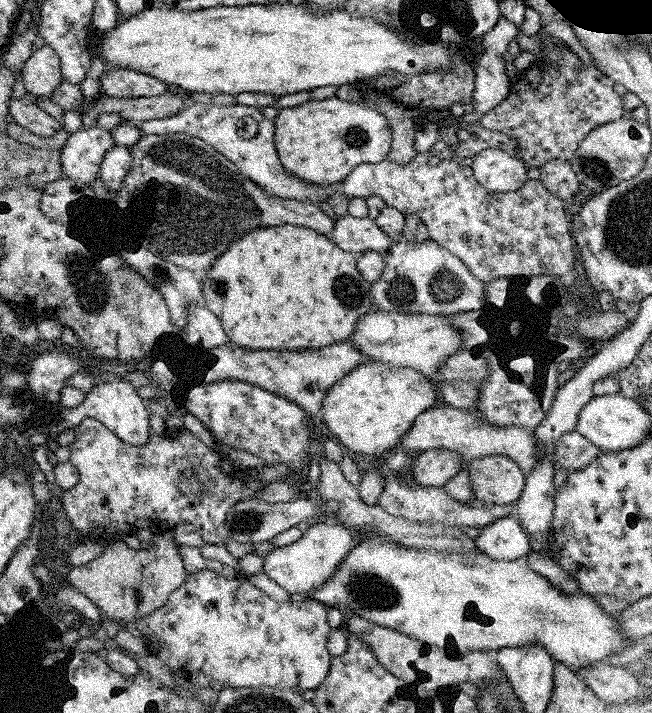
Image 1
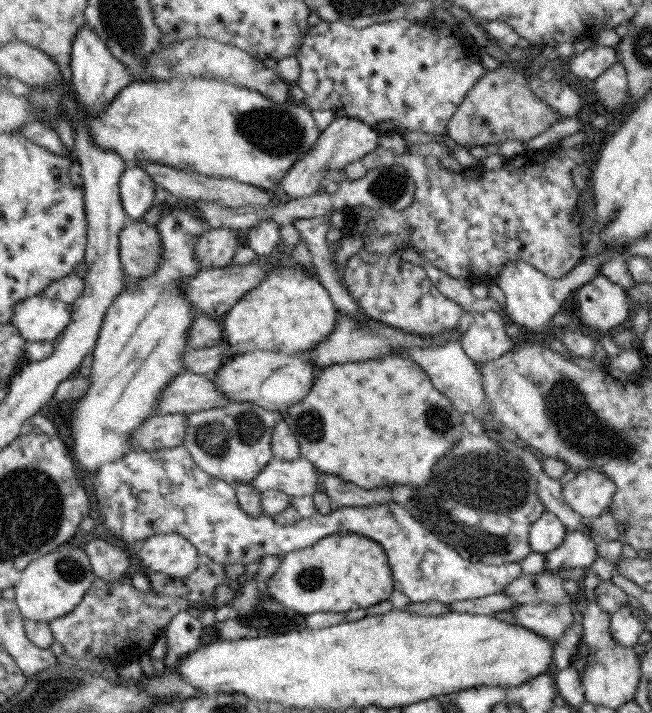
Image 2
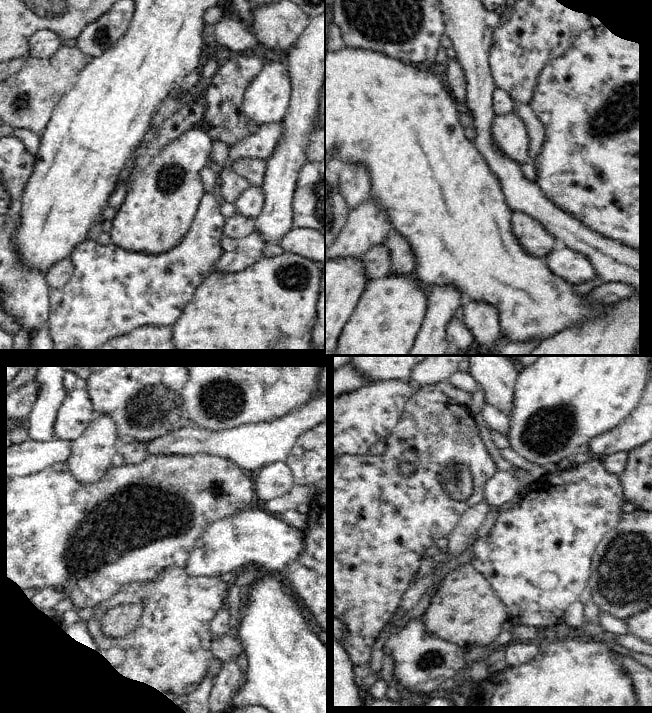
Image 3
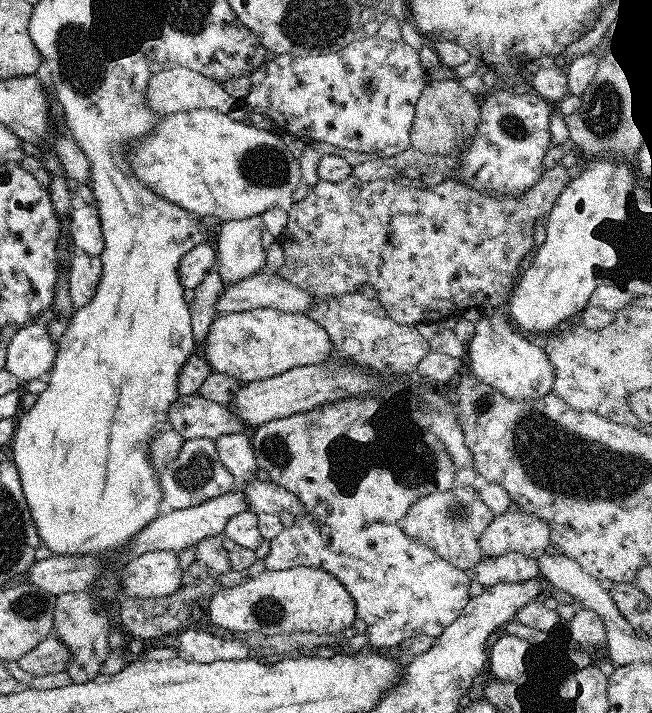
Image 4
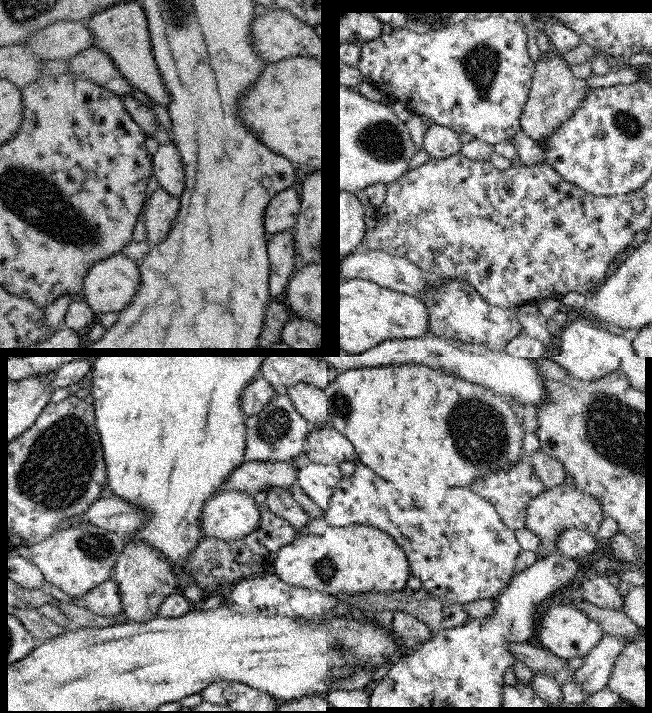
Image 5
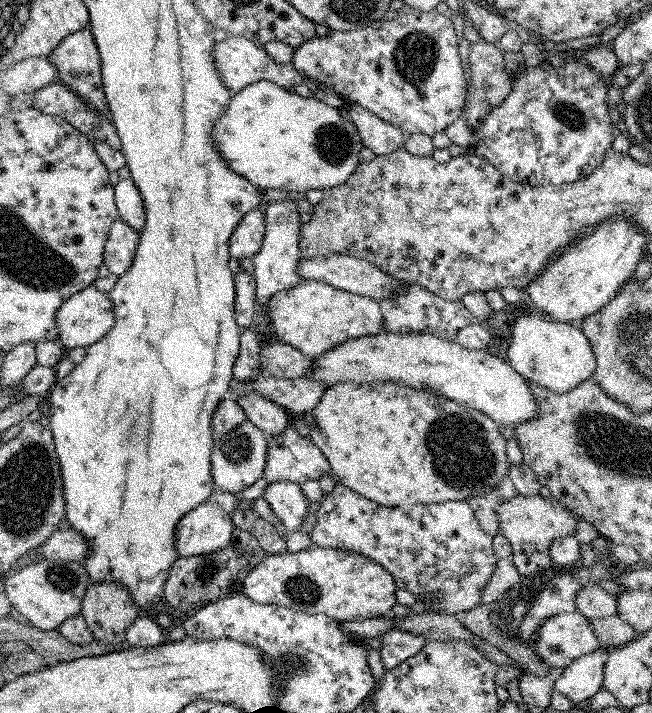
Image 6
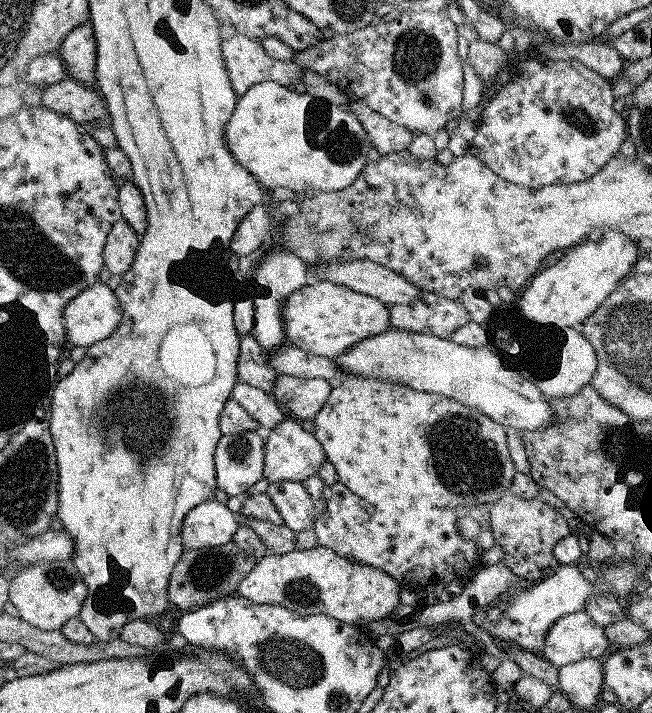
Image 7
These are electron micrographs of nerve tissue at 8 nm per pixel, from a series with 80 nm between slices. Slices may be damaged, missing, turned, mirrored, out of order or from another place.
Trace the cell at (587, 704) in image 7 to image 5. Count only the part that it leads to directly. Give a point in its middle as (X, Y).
(593, 676)

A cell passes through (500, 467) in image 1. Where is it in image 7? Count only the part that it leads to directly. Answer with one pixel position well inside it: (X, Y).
(120, 245)

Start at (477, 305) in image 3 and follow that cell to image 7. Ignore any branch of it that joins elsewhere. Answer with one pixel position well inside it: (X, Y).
(254, 229)

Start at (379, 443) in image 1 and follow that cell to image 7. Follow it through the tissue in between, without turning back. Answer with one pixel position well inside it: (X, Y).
(324, 320)

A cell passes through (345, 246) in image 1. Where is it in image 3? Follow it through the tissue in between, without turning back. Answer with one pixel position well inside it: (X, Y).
(308, 61)

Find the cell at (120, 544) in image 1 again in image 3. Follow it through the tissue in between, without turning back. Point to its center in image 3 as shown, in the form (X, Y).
(463, 611)

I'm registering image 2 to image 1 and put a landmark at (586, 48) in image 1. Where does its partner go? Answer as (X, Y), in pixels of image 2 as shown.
(93, 686)

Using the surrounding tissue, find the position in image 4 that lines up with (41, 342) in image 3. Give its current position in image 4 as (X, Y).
(476, 617)

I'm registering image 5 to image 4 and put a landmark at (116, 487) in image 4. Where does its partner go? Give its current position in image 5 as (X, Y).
(192, 432)

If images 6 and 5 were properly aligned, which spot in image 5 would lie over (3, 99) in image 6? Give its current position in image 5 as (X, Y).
(49, 59)

